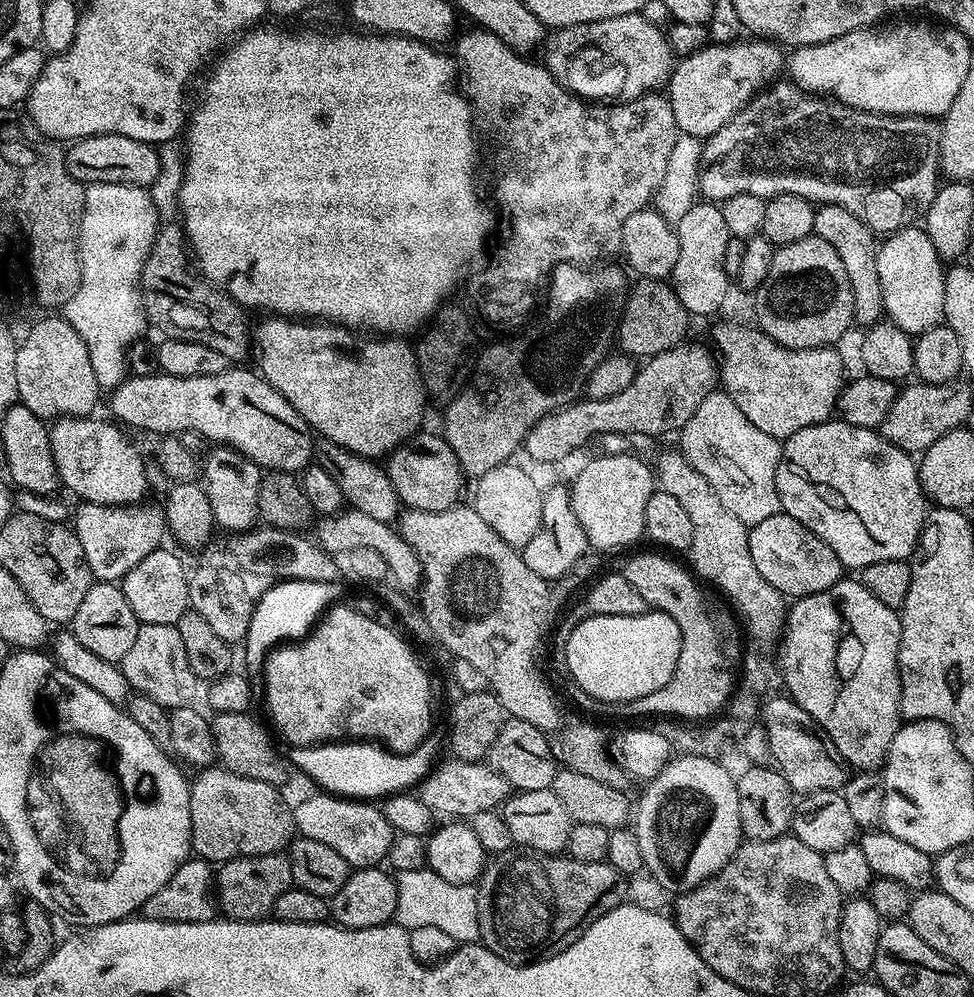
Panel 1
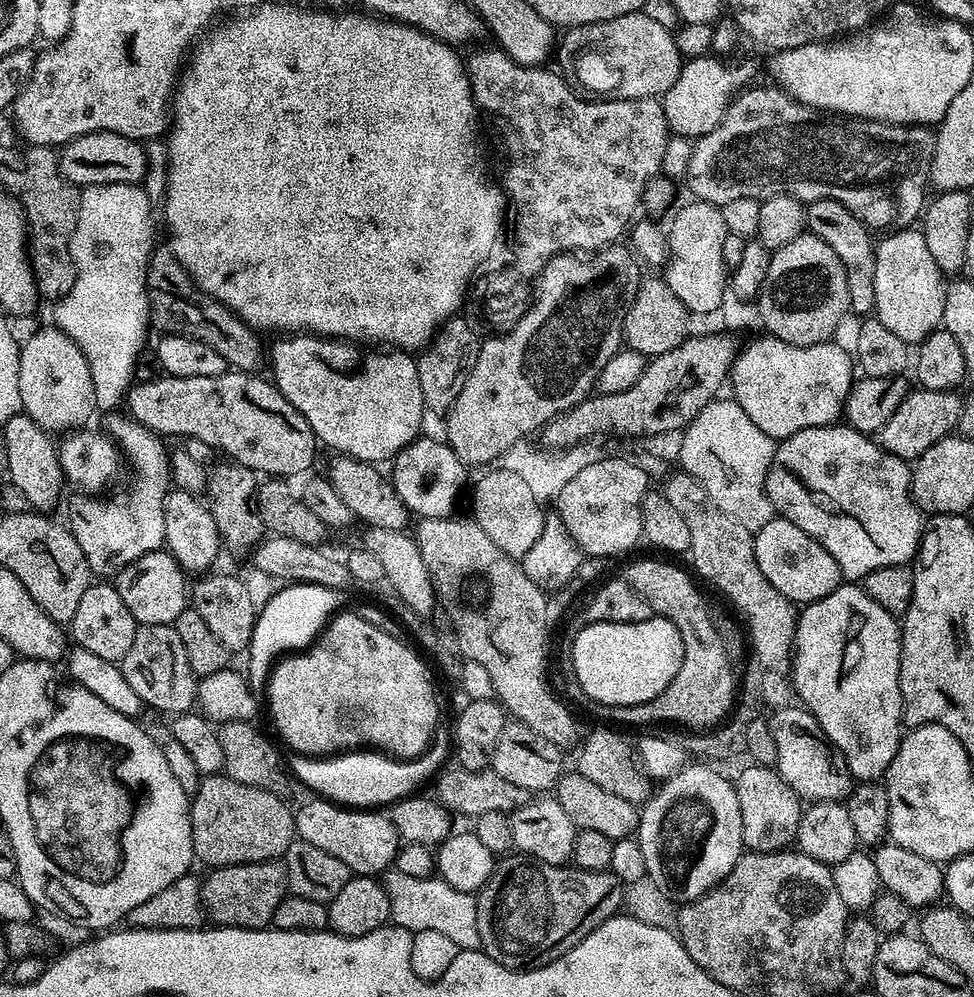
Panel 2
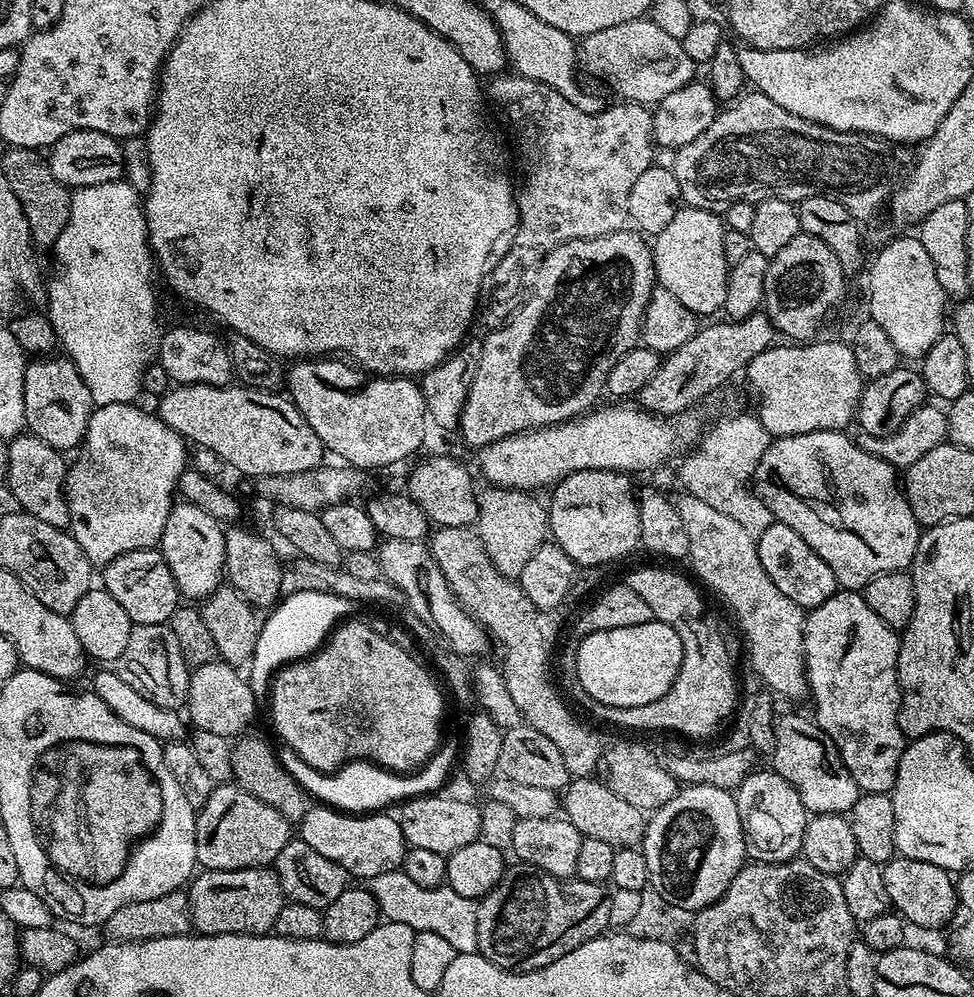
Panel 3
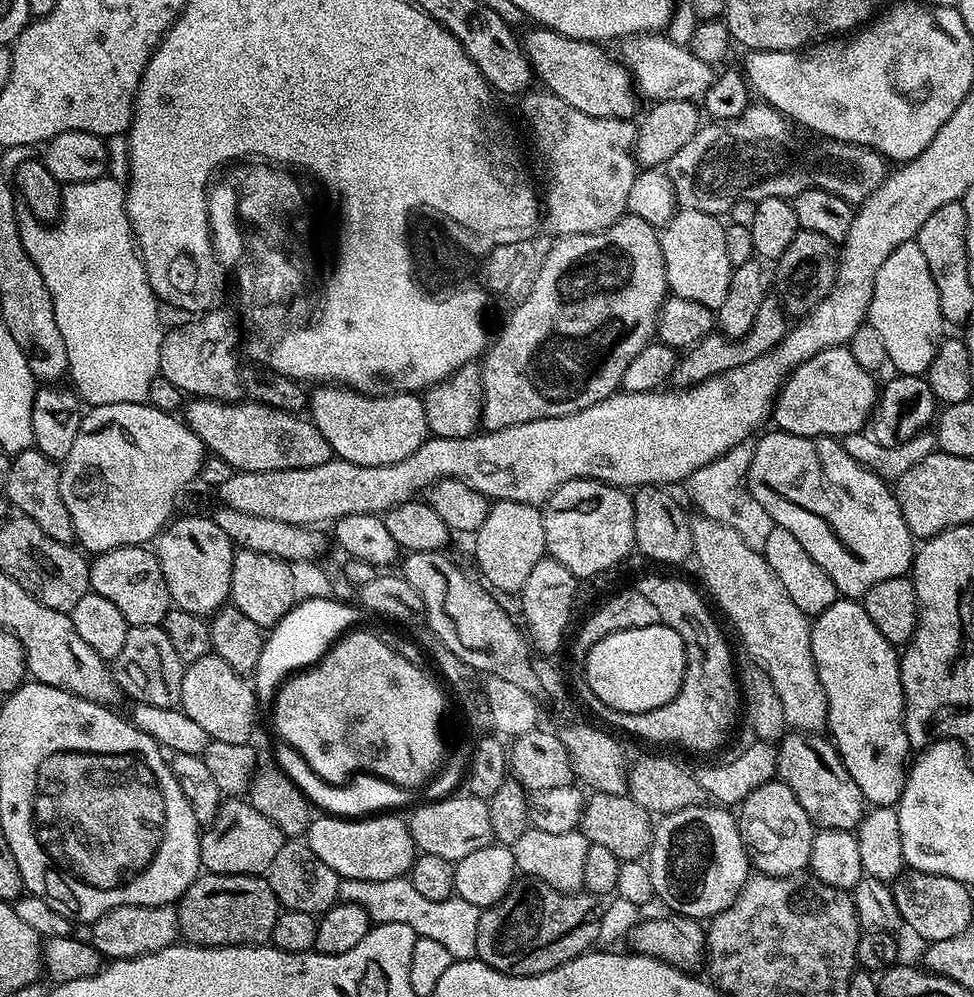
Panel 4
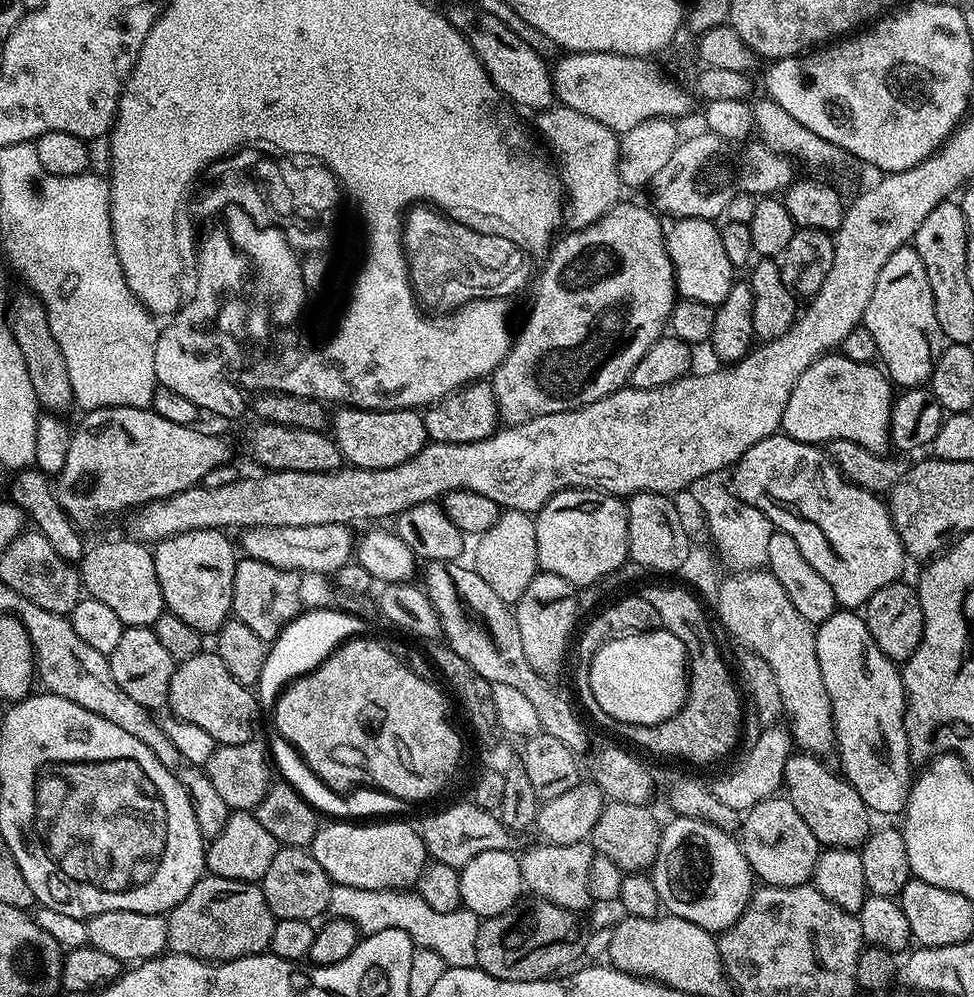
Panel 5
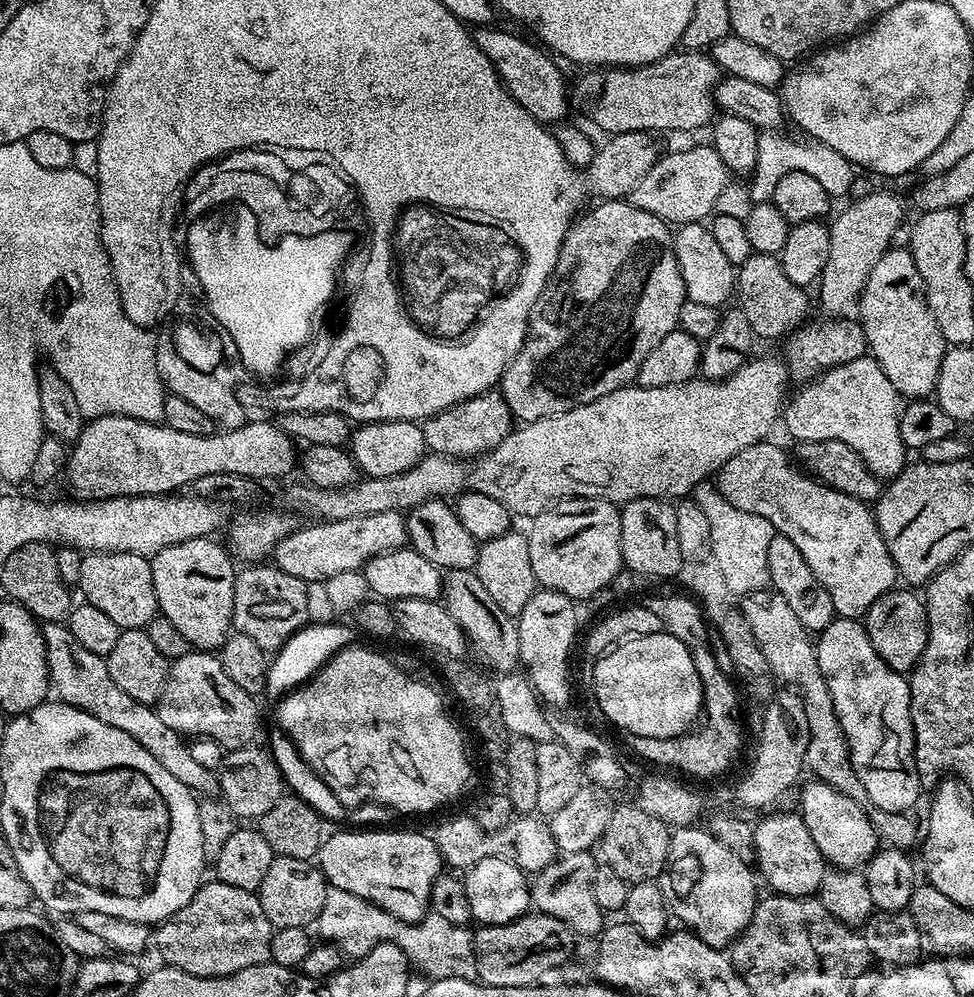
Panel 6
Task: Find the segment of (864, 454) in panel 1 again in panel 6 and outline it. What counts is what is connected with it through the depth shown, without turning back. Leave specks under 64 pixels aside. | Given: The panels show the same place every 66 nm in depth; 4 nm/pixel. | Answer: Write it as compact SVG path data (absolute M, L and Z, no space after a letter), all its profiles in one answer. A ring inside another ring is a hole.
M761 442L738 450L716 473L716 488L730 506L766 518L779 535L790 538L802 550L802 558L814 570L814 578L826 586L837 617L863 618L882 594L891 592L898 584L896 563L876 529L873 509L863 500L821 484L793 463L790 456L788 461L787 454L772 443Z

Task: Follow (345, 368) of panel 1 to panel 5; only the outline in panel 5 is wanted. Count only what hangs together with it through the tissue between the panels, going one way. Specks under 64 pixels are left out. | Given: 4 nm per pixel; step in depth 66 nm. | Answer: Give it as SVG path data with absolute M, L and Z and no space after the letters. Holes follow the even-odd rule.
M340 406L331 413L330 435L340 448L341 457L351 467L369 468L370 470L386 470L390 466L402 466L414 454L418 454L429 443L424 425L424 417L415 408L354 408Z

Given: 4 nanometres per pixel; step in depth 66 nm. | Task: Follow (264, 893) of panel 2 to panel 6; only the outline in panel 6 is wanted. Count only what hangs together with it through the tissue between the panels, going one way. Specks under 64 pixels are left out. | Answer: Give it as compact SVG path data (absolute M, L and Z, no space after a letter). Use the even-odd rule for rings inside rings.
M212 878L201 883L182 910L155 929L154 948L156 944L167 967L202 978L222 978L248 966L269 963L273 931L256 892L238 890L238 886L226 886L226 882Z

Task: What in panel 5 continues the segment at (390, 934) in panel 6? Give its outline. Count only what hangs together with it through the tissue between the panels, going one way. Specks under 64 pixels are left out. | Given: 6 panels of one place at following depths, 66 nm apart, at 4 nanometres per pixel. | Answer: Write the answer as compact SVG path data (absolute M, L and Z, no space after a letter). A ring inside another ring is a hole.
M334 890L330 894L328 912L337 920L348 920L361 934L381 932L382 930L406 930L410 934L413 945L429 948L437 952L448 968L475 968L476 943L481 917L466 907L456 912L439 912L426 906L422 898L412 890L392 890L387 893L388 912L380 912L384 908L381 893L363 890Z

